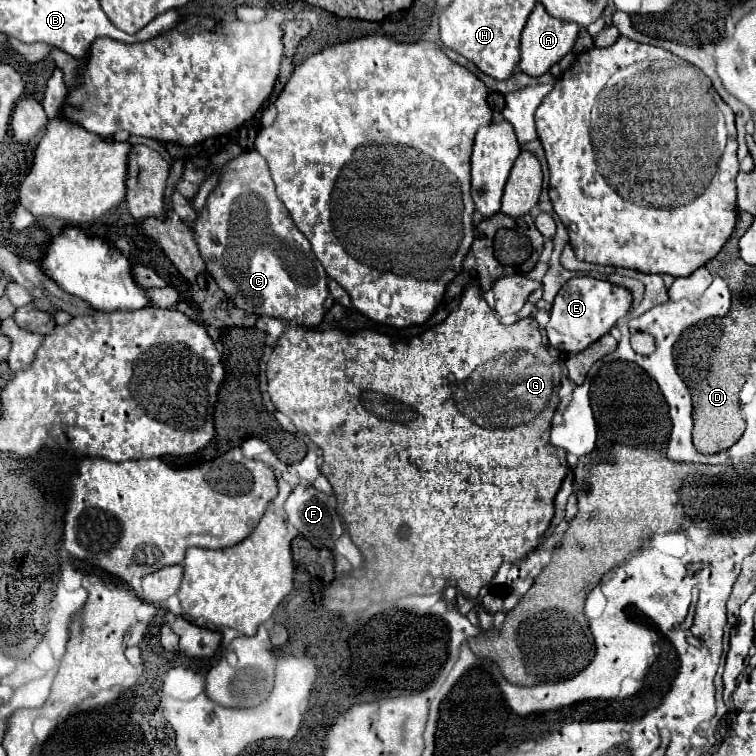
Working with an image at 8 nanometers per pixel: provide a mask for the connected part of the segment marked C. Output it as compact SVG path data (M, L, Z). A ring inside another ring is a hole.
M244 153L222 169L216 189L208 195L204 209L198 213L194 237L206 269L216 279L218 287L234 299L236 307L244 309L246 313L268 315L302 327L312 327L322 321L324 299L328 295L328 275L312 253L310 241L298 231L288 209L278 199L268 163L260 153Z

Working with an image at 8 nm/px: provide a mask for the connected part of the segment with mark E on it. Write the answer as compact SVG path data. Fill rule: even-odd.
M592 277L570 279L558 291L550 311L550 321L545 327L550 347L564 353L578 353L586 349L590 343L606 335L616 325L616 321L628 313L630 303L632 303L632 293L622 285L612 285L608 281Z

